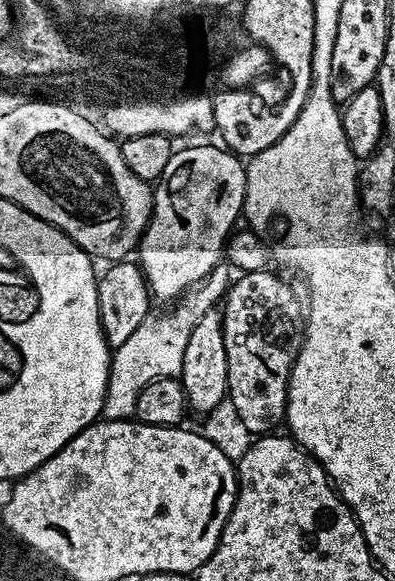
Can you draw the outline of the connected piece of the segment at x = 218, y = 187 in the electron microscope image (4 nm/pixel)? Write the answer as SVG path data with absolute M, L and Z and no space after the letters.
M199 144L196 148L172 151L165 170L154 185L151 221L139 240L137 263L143 269L147 286L156 301L178 300L188 288L200 284L221 263L225 256L225 245L236 227L235 219L238 218L239 212L244 211L243 199L247 196L248 178L244 161L226 147L218 147Z

